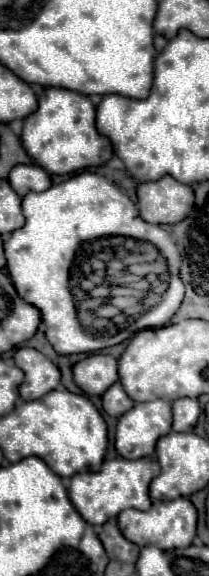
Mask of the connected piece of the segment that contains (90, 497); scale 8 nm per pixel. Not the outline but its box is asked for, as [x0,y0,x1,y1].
[69,456,161,526]

